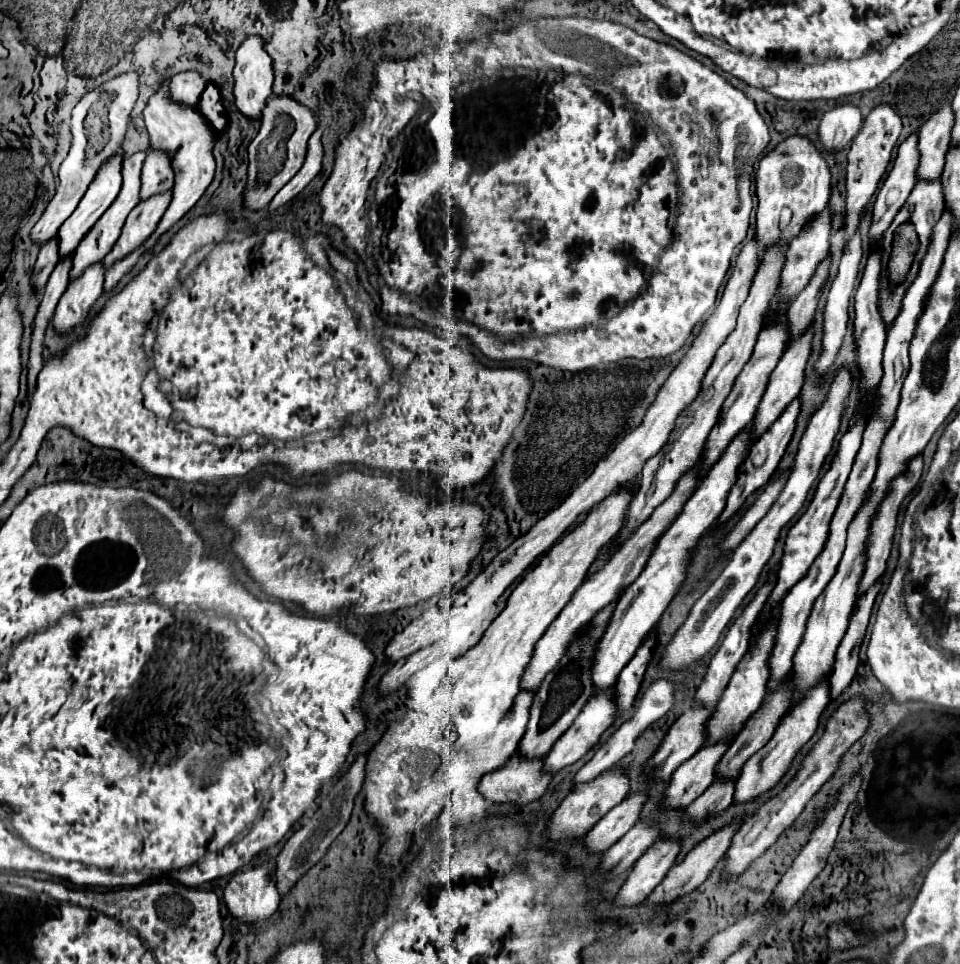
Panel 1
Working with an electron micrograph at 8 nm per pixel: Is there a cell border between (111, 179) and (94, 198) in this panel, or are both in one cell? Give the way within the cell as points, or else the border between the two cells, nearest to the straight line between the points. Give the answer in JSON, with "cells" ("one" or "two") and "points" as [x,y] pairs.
{"cells":"one","points":[[104,184]]}

